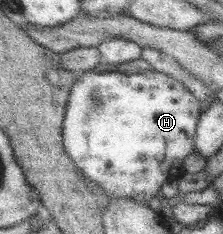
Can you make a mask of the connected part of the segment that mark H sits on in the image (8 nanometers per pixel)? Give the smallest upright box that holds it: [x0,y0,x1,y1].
[62,71,201,205]

